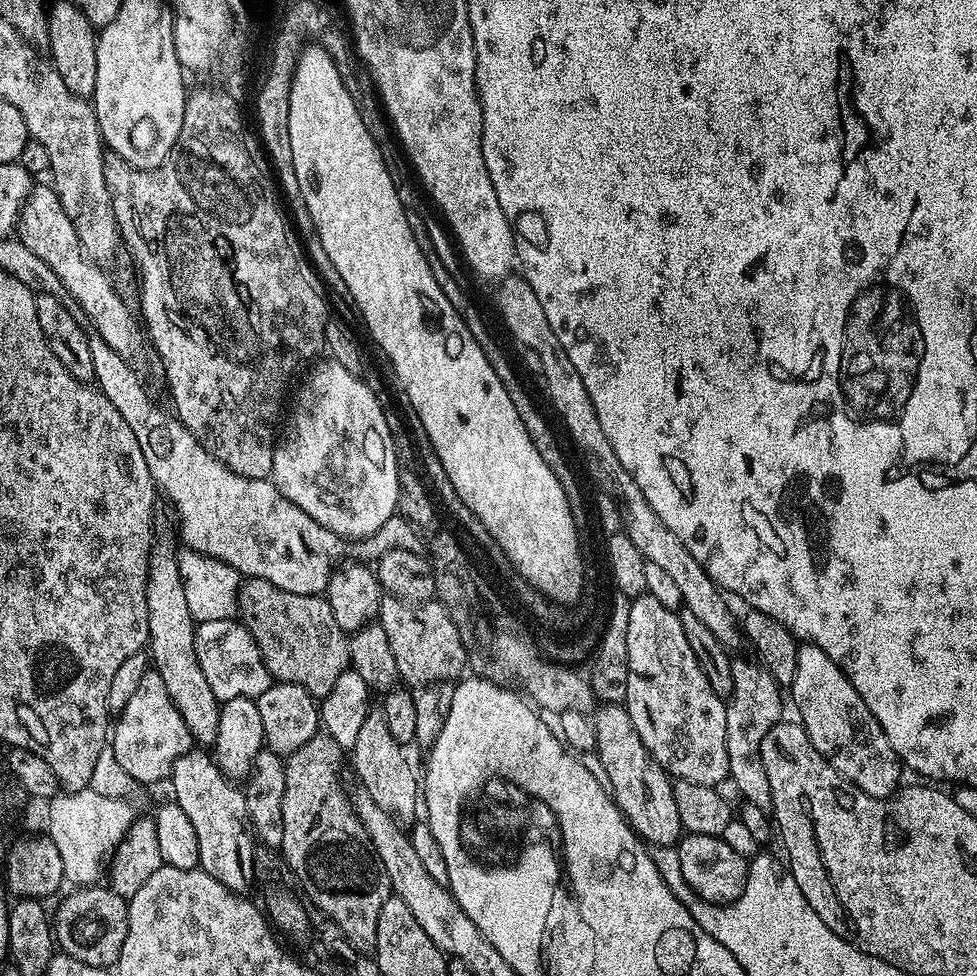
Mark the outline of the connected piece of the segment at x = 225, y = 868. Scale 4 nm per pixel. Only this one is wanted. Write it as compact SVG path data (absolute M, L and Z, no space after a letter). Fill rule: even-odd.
M190 751L174 762L170 777L171 799L182 806L182 811L190 817L194 831L198 833L199 868L210 874L210 878L218 878L218 882L230 891L248 894L254 888L257 845L250 831L246 798L243 791L224 775L215 759L204 752L207 751Z

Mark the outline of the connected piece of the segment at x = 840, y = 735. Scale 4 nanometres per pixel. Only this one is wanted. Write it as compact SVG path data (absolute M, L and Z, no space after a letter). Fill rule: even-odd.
M813 644L799 645L798 671L790 692L791 707L792 704L796 707L798 723L806 730L810 742L814 742L814 750L825 756L842 778L883 800L901 787L902 765L882 726L878 726L878 718L870 714L870 706L862 702L862 694L854 690L850 678L846 678L826 650L818 650Z

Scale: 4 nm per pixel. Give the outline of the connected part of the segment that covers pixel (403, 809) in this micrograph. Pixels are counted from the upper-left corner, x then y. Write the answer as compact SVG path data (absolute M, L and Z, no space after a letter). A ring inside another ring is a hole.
M369 710L366 722L358 729L358 738L350 749L352 768L360 779L359 787L374 798L378 804L401 826L408 826L417 819L418 812L418 772L412 769L410 761L404 757L405 749L398 742L394 742L394 734L390 734L386 726L383 711Z

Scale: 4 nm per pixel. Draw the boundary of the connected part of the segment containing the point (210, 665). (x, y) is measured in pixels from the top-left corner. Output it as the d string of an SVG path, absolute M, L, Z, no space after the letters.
M239 619L197 623L196 653L198 666L202 666L206 682L210 682L210 690L214 690L217 700L221 702L243 696L255 698L262 695L274 682L266 670L266 662L262 658L260 647L256 645L254 638Z

